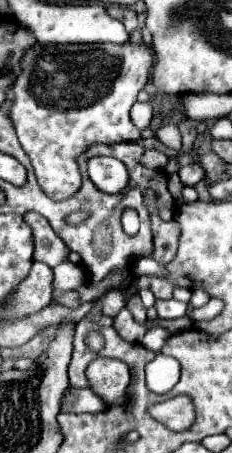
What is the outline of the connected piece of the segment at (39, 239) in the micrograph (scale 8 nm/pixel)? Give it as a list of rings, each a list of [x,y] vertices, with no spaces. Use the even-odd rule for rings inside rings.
[[[28,212],[24,214],[24,220],[34,228],[34,260],[44,262],[50,268],[68,262],[70,248],[62,242],[62,238],[56,236],[50,222],[42,214]]]

